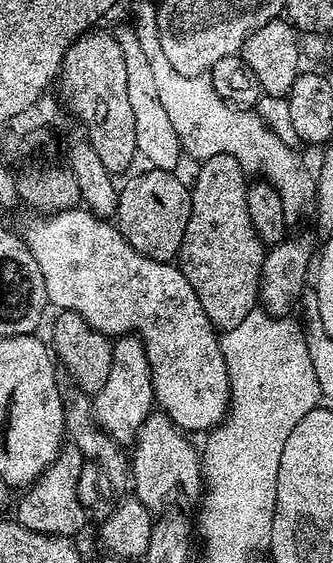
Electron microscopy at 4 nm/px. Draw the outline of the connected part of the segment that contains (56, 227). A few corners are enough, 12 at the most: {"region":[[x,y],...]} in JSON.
{"region":[[84,206],[25,214],[48,302],[147,349],[180,431],[229,411],[218,332],[180,266]]}

